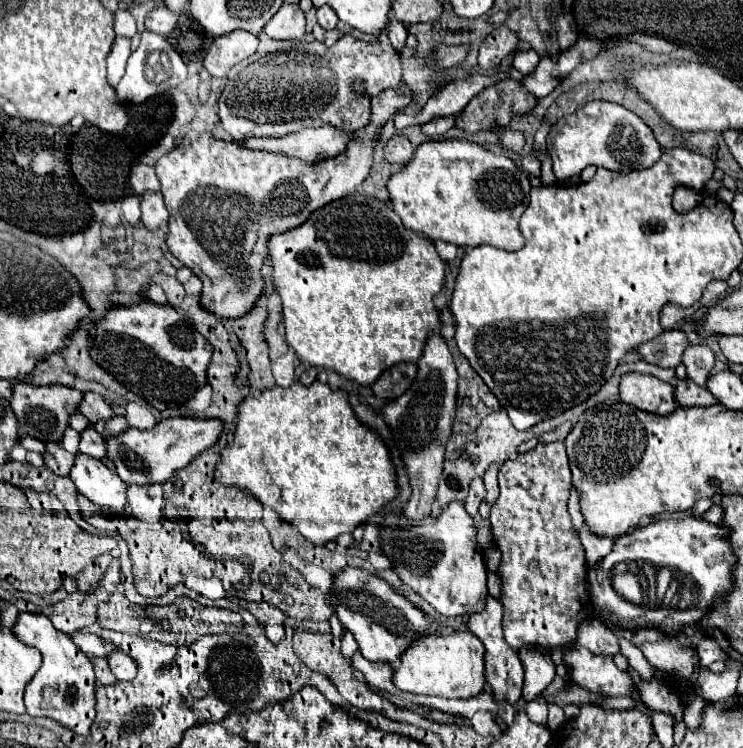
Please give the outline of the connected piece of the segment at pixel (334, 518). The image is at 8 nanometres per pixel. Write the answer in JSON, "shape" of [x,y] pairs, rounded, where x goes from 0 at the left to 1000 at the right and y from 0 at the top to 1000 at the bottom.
{"shape":[[[423,509],[417,517],[406,512],[393,512],[390,517],[371,515],[350,531],[328,531],[320,541],[315,592],[301,598],[291,622],[291,643],[336,656],[353,675],[366,678],[380,697],[396,702],[425,729],[436,729],[460,713],[474,713],[479,702],[509,686],[536,659],[533,632],[514,587],[479,560],[463,523],[444,523],[431,509]]]}

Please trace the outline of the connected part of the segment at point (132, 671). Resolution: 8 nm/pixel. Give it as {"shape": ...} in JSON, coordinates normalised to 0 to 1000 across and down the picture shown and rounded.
{"shape":[[[151,870],[143,881],[148,889],[148,897],[156,902],[159,910],[175,910],[183,905],[183,886],[164,870]]]}

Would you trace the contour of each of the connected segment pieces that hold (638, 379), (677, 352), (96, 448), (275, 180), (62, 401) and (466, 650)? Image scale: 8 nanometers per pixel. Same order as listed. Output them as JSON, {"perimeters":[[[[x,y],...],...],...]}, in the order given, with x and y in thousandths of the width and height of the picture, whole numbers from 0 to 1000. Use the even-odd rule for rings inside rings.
{"perimeters":[[[[843,499],[834,507],[834,536],[883,555],[902,555],[910,547],[904,515],[861,499]]],[[[894,443],[883,453],[859,464],[867,483],[888,491],[910,491],[918,485],[918,475],[926,464],[926,451],[918,443]]],[[[121,568],[113,576],[108,576],[108,603],[116,608],[124,608],[129,614],[140,611],[140,587],[129,579],[129,574]]],[[[549,114],[514,122],[501,132],[498,164],[479,175],[466,202],[425,221],[377,205],[326,199],[318,189],[283,186],[280,178],[266,175],[250,178],[234,202],[215,210],[210,234],[229,282],[223,330],[272,373],[272,410],[296,424],[334,418],[355,381],[350,357],[361,338],[358,317],[390,309],[433,274],[476,258],[501,226],[509,175],[552,138]]],[[[22,512],[16,517],[16,531],[13,531],[13,547],[22,555],[24,571],[30,579],[48,584],[54,590],[83,590],[83,579],[92,571],[92,555],[102,549],[102,539],[108,536],[108,523],[86,515],[40,515],[40,512]]],[[[581,841],[579,849],[565,852],[549,870],[544,870],[538,889],[530,897],[530,913],[541,924],[563,929],[587,929],[600,934],[638,932],[654,916],[651,862],[633,844],[598,849],[592,841]]]]}

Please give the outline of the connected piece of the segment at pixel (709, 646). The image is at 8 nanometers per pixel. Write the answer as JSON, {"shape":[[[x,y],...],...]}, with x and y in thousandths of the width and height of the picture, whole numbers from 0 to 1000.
{"shape":[[[948,854],[942,862],[939,862],[939,881],[942,881],[942,889],[945,892],[953,892],[956,886],[961,886],[961,884],[974,884],[977,881],[977,876],[966,868],[966,862],[961,860],[961,857],[956,857],[956,854]]]}

